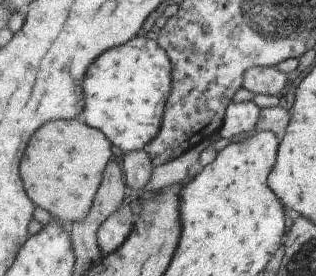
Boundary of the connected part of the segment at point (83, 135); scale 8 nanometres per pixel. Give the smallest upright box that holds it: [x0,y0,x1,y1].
[22,121,118,224]

